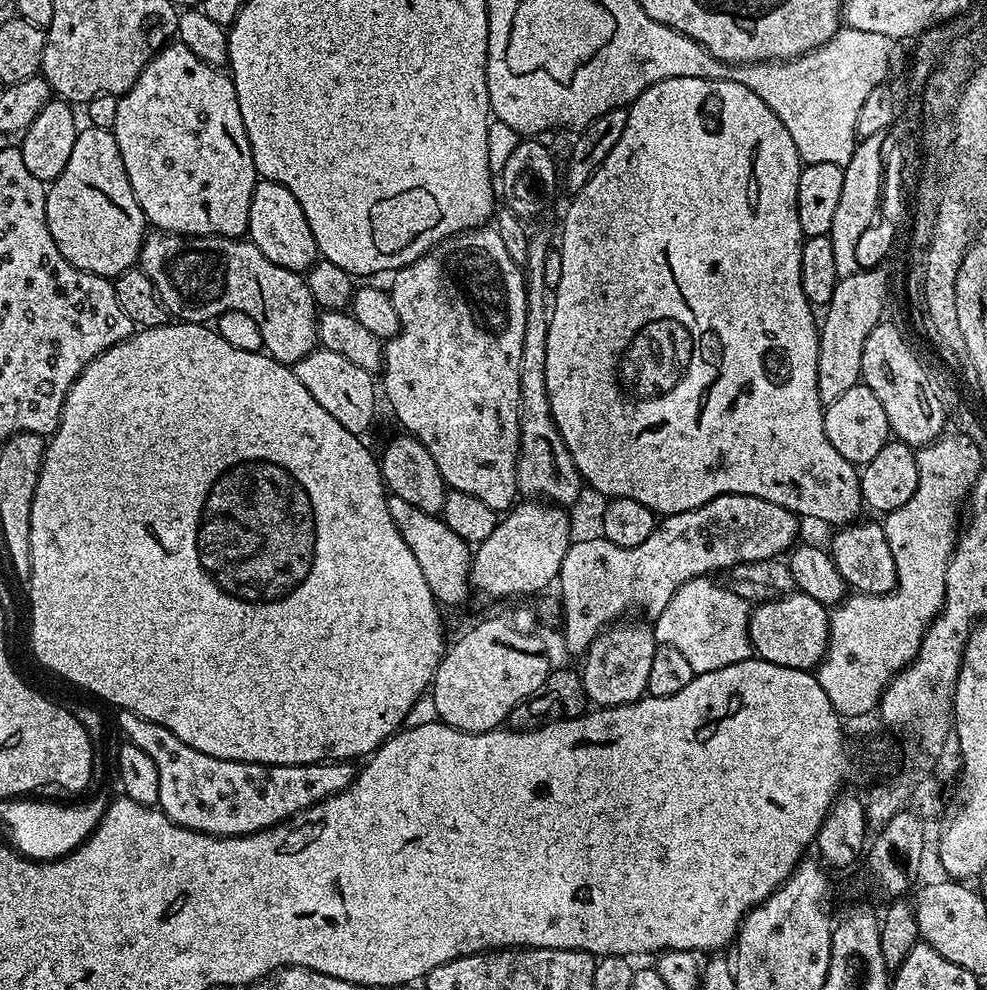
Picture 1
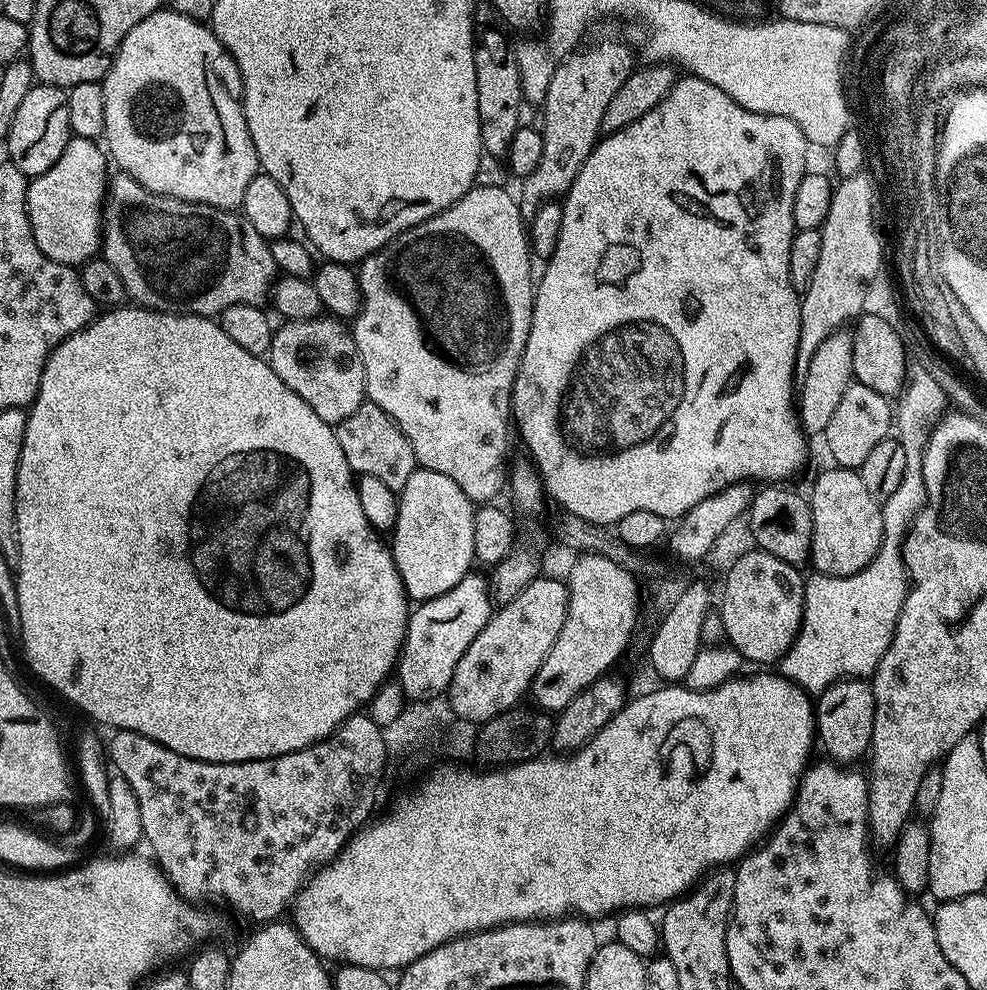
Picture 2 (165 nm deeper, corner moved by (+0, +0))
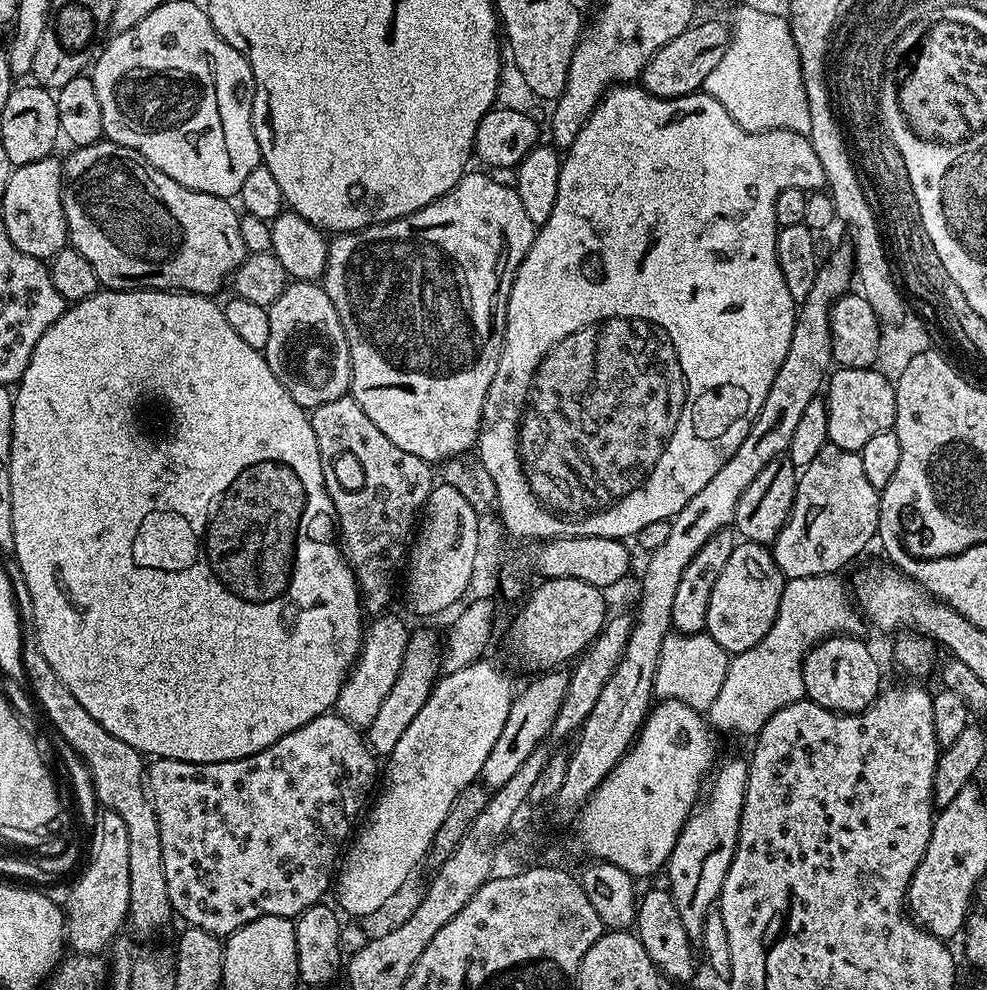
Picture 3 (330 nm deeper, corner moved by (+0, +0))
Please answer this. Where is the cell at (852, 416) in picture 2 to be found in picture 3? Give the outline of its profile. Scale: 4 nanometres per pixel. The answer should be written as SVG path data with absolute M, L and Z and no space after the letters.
M841 368L827 377L828 443L847 452L860 452L874 434L893 431L896 422L896 390L891 379L870 368Z

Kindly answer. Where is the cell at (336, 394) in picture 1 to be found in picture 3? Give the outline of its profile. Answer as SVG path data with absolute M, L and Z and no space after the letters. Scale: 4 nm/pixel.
M292 280L268 307L270 338L262 349L264 360L270 366L274 378L287 390L298 406L311 410L334 398L349 395L352 386L350 346L346 342L346 330L334 310L334 302L326 290L310 280Z

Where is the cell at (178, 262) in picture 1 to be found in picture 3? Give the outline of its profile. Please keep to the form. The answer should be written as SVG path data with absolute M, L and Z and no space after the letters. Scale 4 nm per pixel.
M101 138L96 144L72 148L68 161L63 161L64 197L68 244L94 266L98 282L113 292L131 292L141 288L193 292L215 297L220 287L248 255L242 240L241 213L231 199L202 194L174 182L170 174L162 174L142 154L121 144Z

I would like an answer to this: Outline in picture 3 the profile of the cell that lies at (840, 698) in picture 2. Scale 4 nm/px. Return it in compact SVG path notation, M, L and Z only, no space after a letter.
M852 634L827 636L826 639L814 645L804 655L804 663L800 665L800 673L802 674L802 682L804 683L804 695L807 699L813 700L818 706L822 706L831 712L861 712L875 702L876 697L882 691L882 683L880 684L880 664L876 661L875 654L862 641L856 639L860 638Z

